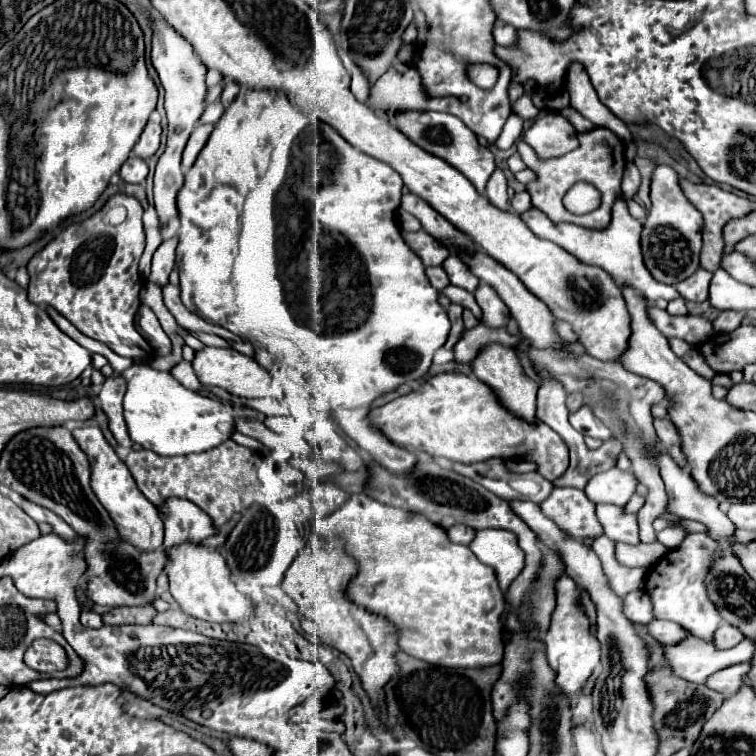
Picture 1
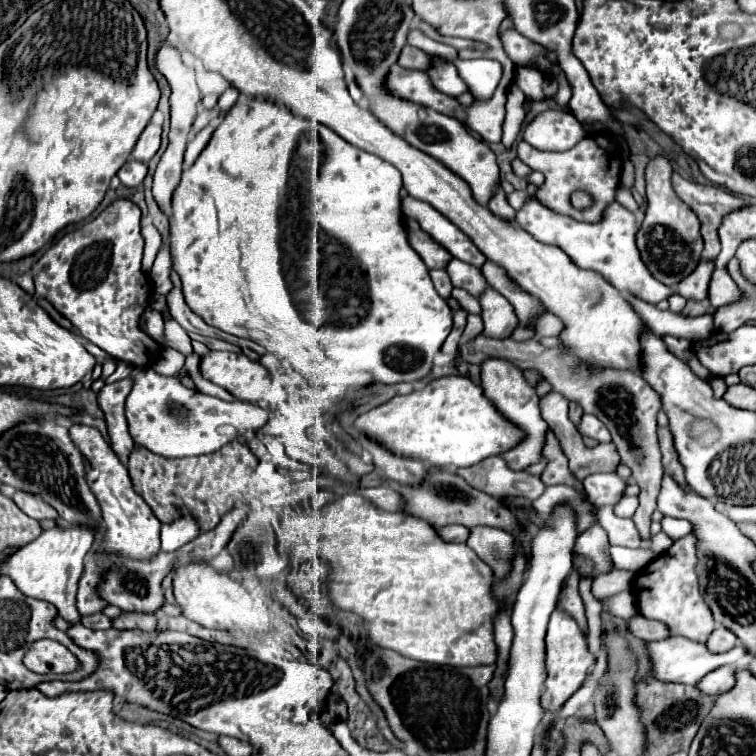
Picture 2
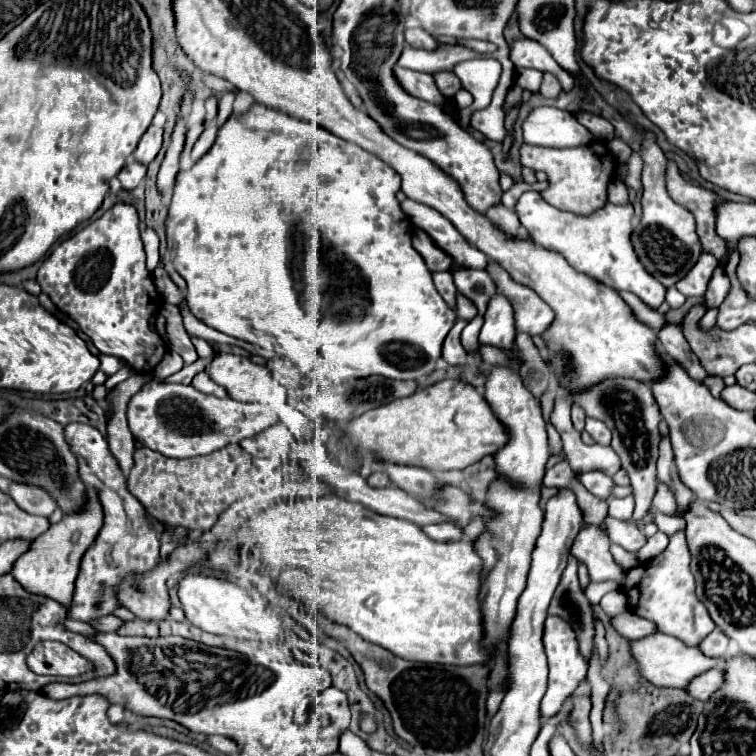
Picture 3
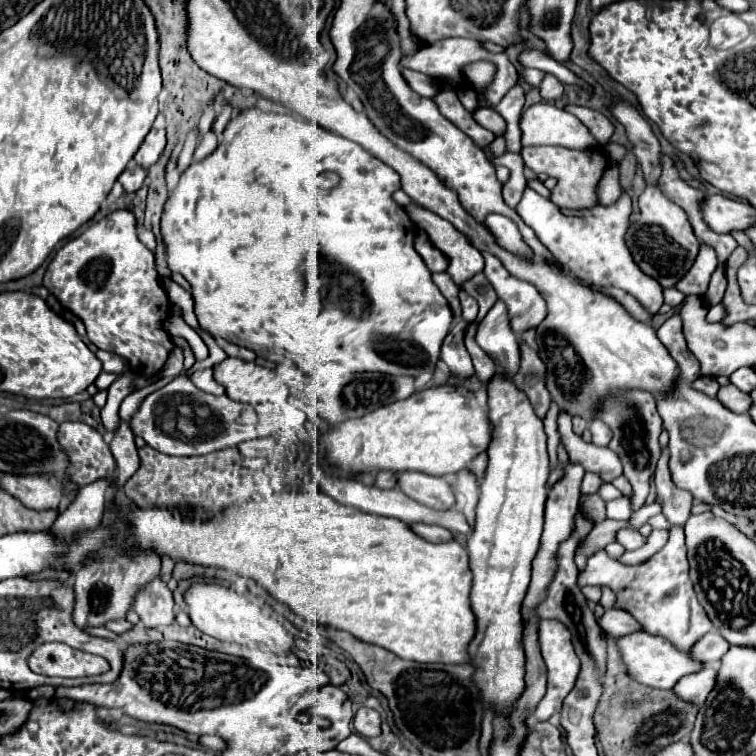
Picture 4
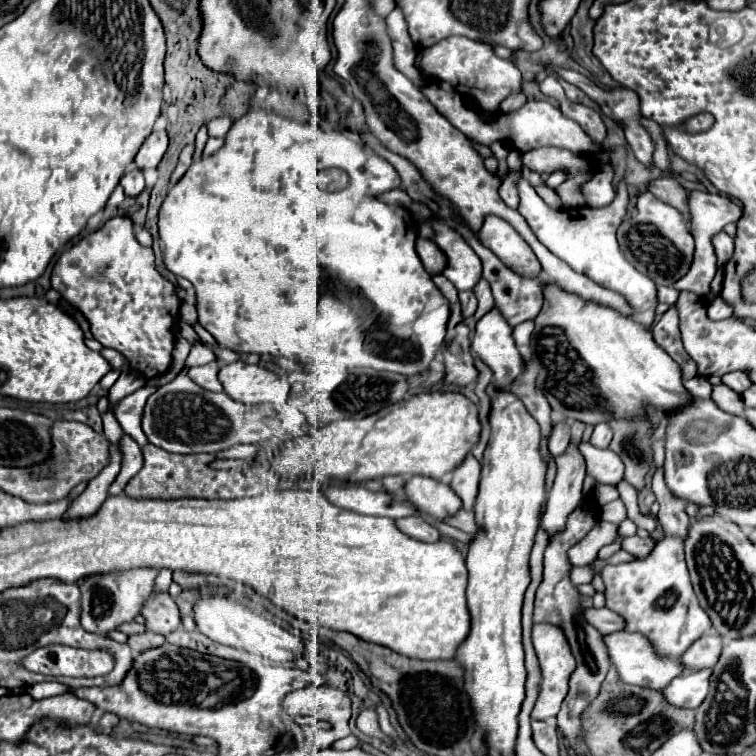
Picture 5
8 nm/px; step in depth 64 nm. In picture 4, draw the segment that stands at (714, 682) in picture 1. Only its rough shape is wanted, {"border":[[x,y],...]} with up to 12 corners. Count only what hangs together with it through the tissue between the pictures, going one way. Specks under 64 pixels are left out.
{"border":[[704,666],[672,688],[678,698],[700,706],[714,688],[716,670]]}

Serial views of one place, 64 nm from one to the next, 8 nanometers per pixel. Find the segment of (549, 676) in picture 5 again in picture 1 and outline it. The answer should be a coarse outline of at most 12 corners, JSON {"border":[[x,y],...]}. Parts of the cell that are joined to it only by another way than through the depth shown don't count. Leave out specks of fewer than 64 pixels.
{"border":[[556,582],[546,658],[564,696],[600,662],[578,586]]}

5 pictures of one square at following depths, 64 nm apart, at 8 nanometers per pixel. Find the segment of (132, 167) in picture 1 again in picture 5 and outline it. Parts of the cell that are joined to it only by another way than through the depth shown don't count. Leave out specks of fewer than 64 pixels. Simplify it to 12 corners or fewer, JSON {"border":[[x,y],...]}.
{"border":[[138,168],[122,176],[126,196],[142,194],[144,176]]}

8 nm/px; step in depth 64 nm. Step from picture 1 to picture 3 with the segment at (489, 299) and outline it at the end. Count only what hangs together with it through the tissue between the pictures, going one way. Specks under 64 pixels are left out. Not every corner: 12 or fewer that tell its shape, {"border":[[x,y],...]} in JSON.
{"border":[[502,294],[490,300],[480,342],[514,350],[512,306]]}

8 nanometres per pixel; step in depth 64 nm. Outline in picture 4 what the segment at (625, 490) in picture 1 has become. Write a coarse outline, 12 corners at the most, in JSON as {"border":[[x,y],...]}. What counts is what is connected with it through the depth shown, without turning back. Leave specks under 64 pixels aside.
{"border":[[586,472],[582,480],[582,494],[594,494],[600,476]]}

